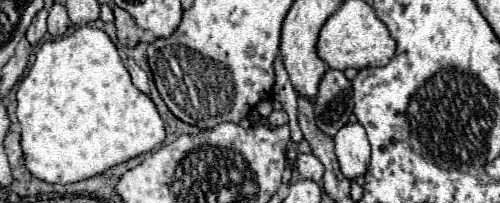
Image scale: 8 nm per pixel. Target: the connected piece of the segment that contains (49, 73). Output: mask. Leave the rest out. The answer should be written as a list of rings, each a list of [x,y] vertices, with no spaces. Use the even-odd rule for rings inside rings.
[[[79,27],[75,29],[71,35],[63,37],[63,39],[57,39],[57,41],[49,41],[49,43],[43,43],[41,49],[37,51],[37,57],[35,57],[35,63],[31,65],[31,71],[27,73],[27,77],[19,83],[19,89],[17,89],[17,119],[21,123],[21,147],[23,147],[23,155],[25,155],[25,165],[27,169],[31,171],[31,175],[35,175],[37,179],[45,181],[45,183],[77,183],[81,179],[89,179],[89,177],[95,177],[95,175],[101,175],[103,171],[107,171],[109,167],[113,165],[119,165],[119,163],[125,163],[137,155],[143,155],[143,153],[149,153],[153,151],[155,147],[159,147],[163,141],[165,141],[165,125],[163,125],[163,119],[159,117],[157,109],[155,109],[155,103],[151,101],[149,95],[141,93],[133,83],[131,83],[131,77],[129,77],[129,71],[125,69],[125,63],[123,59],[119,57],[119,51],[117,47],[113,45],[113,41],[109,39],[109,35],[101,29],[95,29],[95,27]]]

